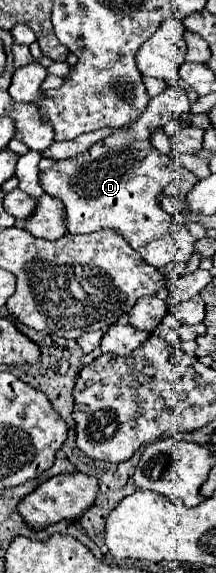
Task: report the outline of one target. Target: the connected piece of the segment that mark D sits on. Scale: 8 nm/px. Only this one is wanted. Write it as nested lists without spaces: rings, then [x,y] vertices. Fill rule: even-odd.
[[[182,85],[166,87],[160,95],[150,99],[146,111],[138,121],[128,125],[128,131],[116,131],[102,145],[98,143],[78,157],[56,161],[52,169],[40,173],[42,189],[52,197],[60,197],[66,207],[68,233],[76,235],[112,229],[154,267],[180,261],[186,263],[192,257],[198,239],[186,229],[184,221],[176,223],[176,219],[170,219],[156,201],[156,195],[170,183],[170,175],[162,171],[168,157],[160,155],[158,149],[150,145],[150,129],[164,127],[180,113],[189,113],[190,107],[190,99]]]

